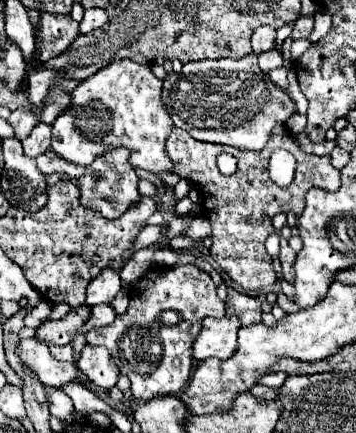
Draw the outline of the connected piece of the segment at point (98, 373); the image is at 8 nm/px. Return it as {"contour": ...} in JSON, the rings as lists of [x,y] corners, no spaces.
{"contour":[[[85,345],[77,361],[77,367],[101,389],[115,387],[119,377],[119,369],[111,361],[111,355],[103,345]]]}

